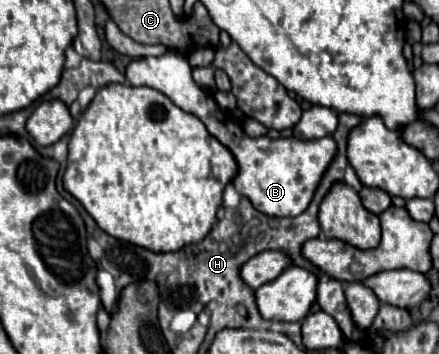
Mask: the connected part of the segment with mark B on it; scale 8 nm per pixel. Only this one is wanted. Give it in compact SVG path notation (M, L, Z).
M168 51L160 57L144 57L132 61L126 69L126 77L132 81L132 85L146 85L162 91L182 111L196 115L206 125L206 129L234 155L238 163L238 173L232 179L234 189L248 197L254 209L258 209L264 215L296 217L298 213L304 213L326 169L334 161L334 153L338 153L338 145L332 137L322 137L314 141L304 141L298 137L268 139L266 135L256 139L248 137L232 119L232 115L224 113L214 101L214 97L196 85L188 59L184 55L178 55L176 51Z

